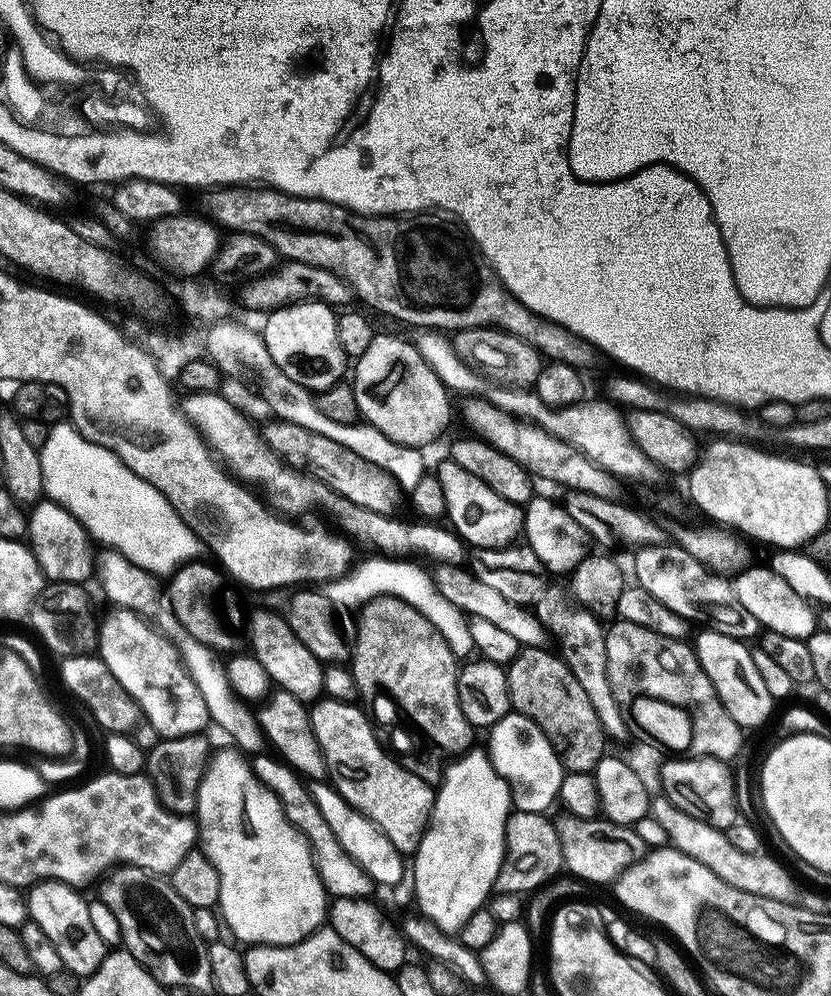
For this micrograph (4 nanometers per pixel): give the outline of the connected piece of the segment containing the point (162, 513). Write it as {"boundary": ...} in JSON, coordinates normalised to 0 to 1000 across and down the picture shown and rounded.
{"boundary":[[[73,424],[59,429],[58,444],[48,450],[48,463],[53,498],[94,518],[117,543],[123,542],[134,553],[144,554],[161,564],[161,568],[173,569],[184,578],[197,580],[217,567],[235,563],[239,559],[236,557],[243,554],[239,540],[219,524],[201,500],[185,492],[181,484],[166,480],[166,476],[161,476],[161,472],[156,472],[156,468],[147,465],[132,452],[105,442],[85,425]]]}

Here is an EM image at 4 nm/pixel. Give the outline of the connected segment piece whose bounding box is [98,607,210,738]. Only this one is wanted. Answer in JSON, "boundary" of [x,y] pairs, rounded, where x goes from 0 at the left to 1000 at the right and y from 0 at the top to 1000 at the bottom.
{"boundary":[[[136,609],[135,614],[125,618],[125,623],[118,627],[118,658],[125,664],[125,668],[142,681],[142,685],[161,701],[161,705],[176,717],[176,721],[185,729],[185,733],[194,740],[203,739],[233,739],[247,734],[253,724],[248,705],[243,705],[243,697],[238,697],[238,689],[229,681],[229,677],[221,672],[221,665],[217,662],[217,654],[208,649],[207,644],[189,635],[173,619],[156,613],[154,610]]]}

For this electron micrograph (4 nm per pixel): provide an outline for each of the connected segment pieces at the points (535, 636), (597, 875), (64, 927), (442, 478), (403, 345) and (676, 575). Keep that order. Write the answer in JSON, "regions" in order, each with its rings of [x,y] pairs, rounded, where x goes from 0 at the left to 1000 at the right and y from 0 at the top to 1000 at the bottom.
{"regions":[[[[526,565],[522,570],[525,571],[519,571],[517,577],[525,586],[525,591],[532,596],[532,600],[537,600],[537,604],[542,604],[555,616],[562,616],[564,619],[574,618],[585,624],[591,624],[593,629],[600,629],[632,651],[647,651],[656,646],[657,636],[644,613],[637,612],[629,606],[614,604],[614,600],[604,600],[599,592],[585,588],[585,584],[576,582],[572,574],[562,569]]],[[[682,817],[668,820],[667,826],[676,849],[679,871],[688,874],[685,877],[692,883],[704,885],[709,889],[740,889],[756,871],[769,866],[777,858],[775,846],[773,841],[768,841],[764,830],[735,827],[726,821],[706,823]]],[[[51,884],[32,893],[34,919],[36,923],[51,930],[55,942],[70,953],[75,961],[77,975],[88,976],[97,982],[105,982],[123,970],[125,961],[132,952],[125,948],[113,929],[108,926],[107,905],[95,900],[93,893],[85,888],[77,888],[72,884]]],[[[534,460],[522,471],[522,477],[532,486],[538,525],[560,547],[568,550],[609,550],[627,541],[631,532],[631,510],[627,507],[609,504],[604,496],[594,496],[580,480],[570,480],[566,472],[556,472],[556,468],[543,460]]],[[[455,335],[445,343],[440,355],[427,358],[422,378],[421,387],[432,417],[474,445],[509,451],[510,446],[517,445],[544,422],[539,391],[527,376],[522,376],[513,359],[503,355],[495,340]]],[[[801,544],[786,548],[775,548],[765,558],[764,583],[775,592],[780,592],[798,608],[824,624],[839,622],[842,629],[858,631],[864,637],[884,639],[887,643],[905,645],[917,635],[917,628],[883,596],[881,582],[868,575],[848,570],[845,564],[836,562],[829,554],[817,547]]]]}

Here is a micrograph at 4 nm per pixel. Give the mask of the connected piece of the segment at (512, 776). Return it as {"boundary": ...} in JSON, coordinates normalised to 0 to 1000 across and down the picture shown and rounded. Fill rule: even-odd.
{"boundary":[[[615,714],[592,728],[586,739],[585,754],[594,773],[599,773],[616,794],[620,814],[658,816],[658,811],[670,806],[681,772],[667,749],[662,749],[657,737],[652,737],[650,730],[627,715]]]}

